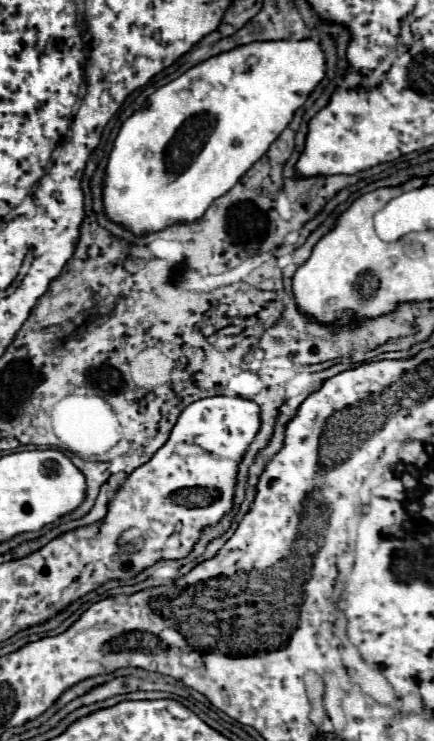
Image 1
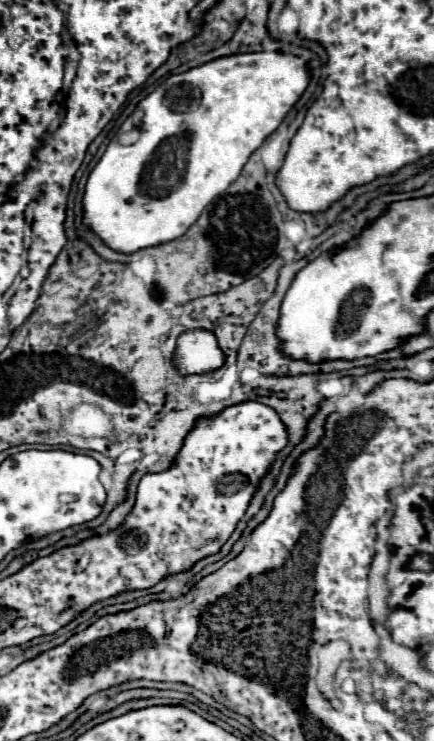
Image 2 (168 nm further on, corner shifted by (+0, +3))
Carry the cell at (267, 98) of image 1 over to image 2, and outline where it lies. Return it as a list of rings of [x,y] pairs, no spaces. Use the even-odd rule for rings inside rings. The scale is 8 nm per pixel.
[[[280,51],[218,57],[186,73],[168,77],[138,105],[144,113],[142,125],[128,117],[92,169],[84,191],[84,223],[92,227],[108,247],[120,253],[134,253],[184,235],[204,207],[238,179],[248,157],[278,129],[308,83],[308,61]]]

